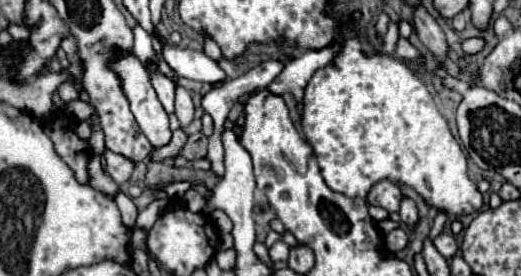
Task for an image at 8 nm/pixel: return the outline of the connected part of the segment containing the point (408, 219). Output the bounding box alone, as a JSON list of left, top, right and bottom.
[400,197,418,229]

